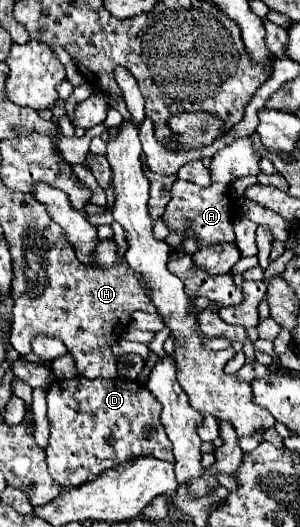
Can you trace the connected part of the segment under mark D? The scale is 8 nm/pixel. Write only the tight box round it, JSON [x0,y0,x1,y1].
[45,376,173,490]

